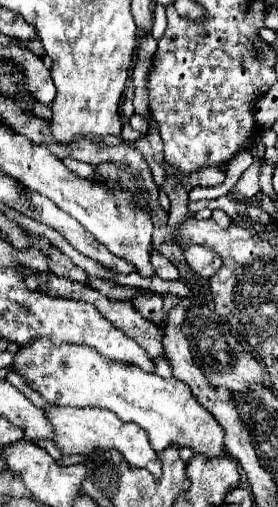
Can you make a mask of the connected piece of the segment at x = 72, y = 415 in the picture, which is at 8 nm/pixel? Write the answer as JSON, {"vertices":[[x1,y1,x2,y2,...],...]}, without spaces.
{"vertices":[[49,406,43,410,55,430,55,446,61,450,61,454,89,454,97,448,103,450,119,450,125,460,131,466,137,468,147,468,155,478,161,478,161,462,155,454,155,450,149,446,147,432,139,428,137,424,123,422,119,420,117,414,105,408,95,408,95,406,85,406,85,408,71,408,71,406]]}

